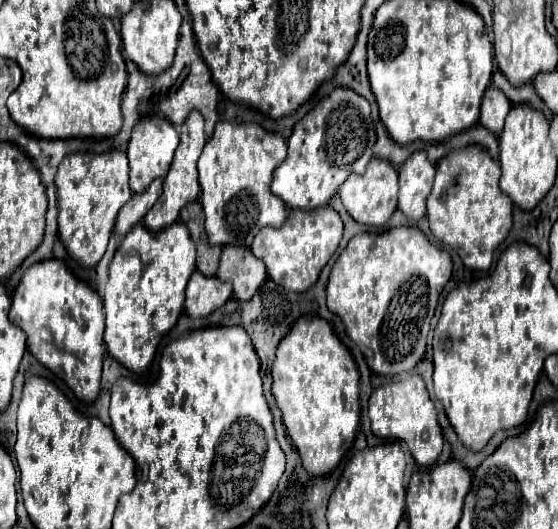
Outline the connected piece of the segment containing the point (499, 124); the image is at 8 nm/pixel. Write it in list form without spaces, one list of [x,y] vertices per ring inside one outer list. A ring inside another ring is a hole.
[[[490,86],[486,90],[486,96],[482,100],[482,112],[480,112],[480,124],[488,128],[494,134],[500,134],[504,128],[504,120],[510,112],[512,104],[506,100],[504,92],[498,92],[498,88]]]

